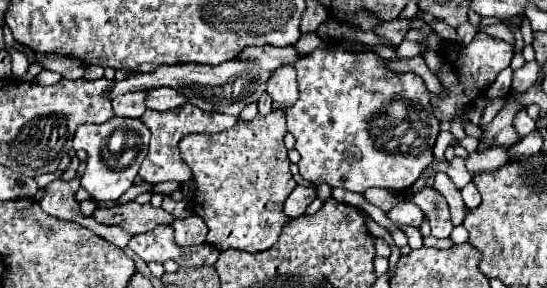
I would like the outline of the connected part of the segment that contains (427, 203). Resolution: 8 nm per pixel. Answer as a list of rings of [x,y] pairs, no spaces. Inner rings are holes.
[[[422,187],[414,195],[408,195],[408,189],[406,189],[404,191],[404,199],[410,201],[410,203],[416,203],[424,211],[424,215],[428,217],[430,227],[432,227],[432,237],[436,237],[436,239],[450,237],[454,225],[450,221],[448,203],[436,189]]]

